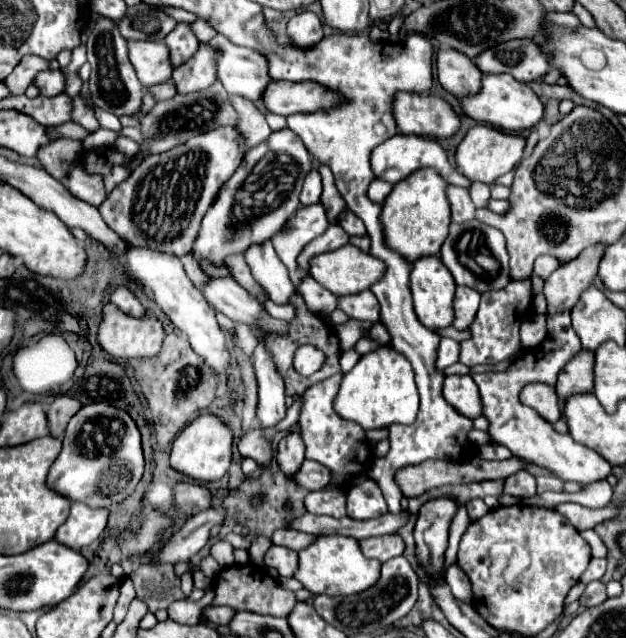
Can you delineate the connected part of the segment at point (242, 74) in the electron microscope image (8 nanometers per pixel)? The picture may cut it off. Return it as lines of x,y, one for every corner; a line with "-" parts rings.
215,35
209,45
219,53
215,57
215,69
225,91
249,101
261,101
261,93
273,81
267,73
269,65
265,65
265,57
253,49
237,47
221,35

